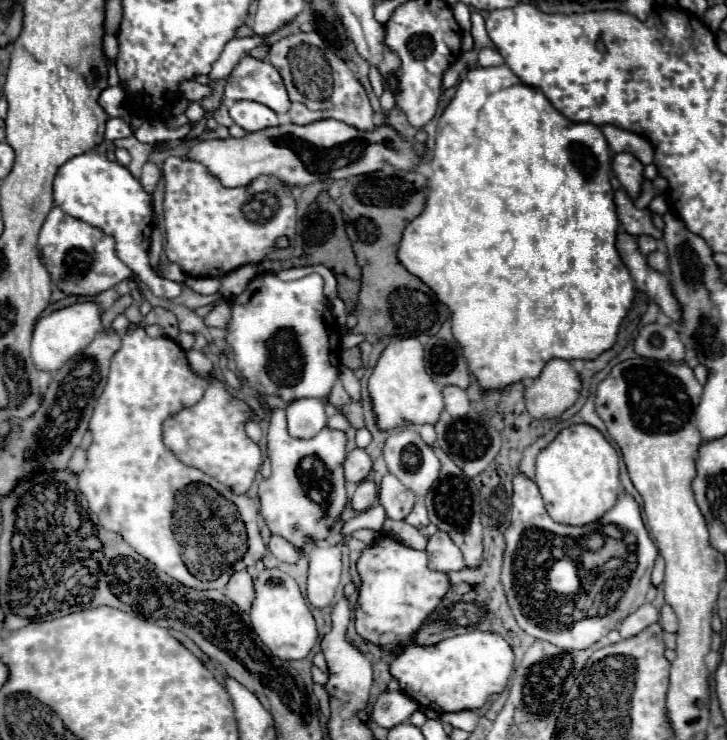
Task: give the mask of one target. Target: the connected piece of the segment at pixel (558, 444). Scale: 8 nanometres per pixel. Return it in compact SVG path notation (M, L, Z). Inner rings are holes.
M588 424L564 428L556 440L536 456L536 484L546 512L558 524L586 526L604 516L618 500L618 454L610 442Z

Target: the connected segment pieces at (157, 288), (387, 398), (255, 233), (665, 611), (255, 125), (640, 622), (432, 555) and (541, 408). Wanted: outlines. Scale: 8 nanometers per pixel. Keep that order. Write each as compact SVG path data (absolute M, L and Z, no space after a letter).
M86 152L70 158L60 166L54 180L54 200L56 206L64 208L70 216L100 228L104 234L112 236L116 242L118 258L160 298L176 298L184 284L158 276L148 262L150 234L152 234L152 204L150 194L142 184L128 172L126 166L108 160L104 154Z
M390 336L390 342L382 350L370 378L368 378L368 394L372 402L372 410L376 416L376 426L380 430L392 430L394 426L402 426L406 420L412 424L436 424L440 418L440 412L444 410L442 402L442 390L434 380L424 372L424 348L416 338L400 338L400 336Z
M170 156L164 162L162 176L166 182L166 196L164 196L164 228L166 228L166 246L164 252L170 262L176 262L186 276L192 278L220 278L228 272L244 266L256 264L262 260L284 260L292 254L294 246L280 248L276 246L278 238L286 236L294 240L296 234L296 202L290 194L290 186L284 184L276 176L262 176L268 182L268 190L254 188L250 184L238 188L224 188L222 182L208 172L196 160L184 160Z
M664 604L662 610L660 610L660 626L666 632L676 632L678 630L678 618L676 618L676 614L672 612L672 608L668 604Z
M248 100L232 102L230 116L234 124L242 126L246 132L258 132L260 128L276 126L276 114L268 106L258 102L248 102Z
M644 604L622 622L618 632L622 638L634 638L636 634L640 634L644 628L648 628L654 622L658 622L658 610L652 604Z
M442 530L430 536L426 552L428 552L428 566L432 570L450 574L454 570L464 568L464 558L462 558L460 548L456 548L452 538Z
M550 360L542 374L526 384L526 408L532 418L558 418L580 396L582 382L566 360Z

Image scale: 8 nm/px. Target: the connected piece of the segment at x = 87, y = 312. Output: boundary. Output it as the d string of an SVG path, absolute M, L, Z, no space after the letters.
M92 300L86 302L76 302L72 306L54 310L50 316L42 316L36 322L34 328L34 336L32 336L32 360L40 370L58 370L60 366L64 366L64 360L68 360L68 356L74 356L76 352L84 350L92 338L96 336L96 332L102 330L102 320L100 320L100 306Z

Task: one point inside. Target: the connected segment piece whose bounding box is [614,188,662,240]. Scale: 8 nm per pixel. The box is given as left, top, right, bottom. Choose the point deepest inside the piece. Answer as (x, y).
(632, 220)

